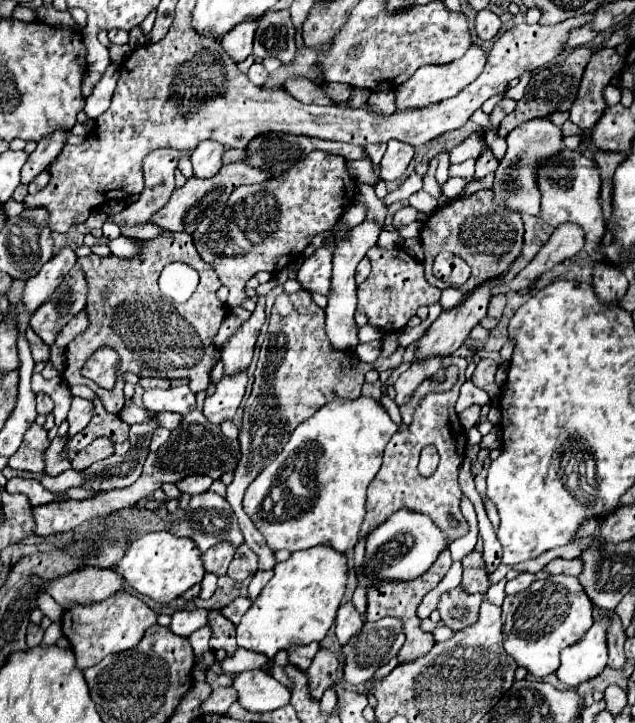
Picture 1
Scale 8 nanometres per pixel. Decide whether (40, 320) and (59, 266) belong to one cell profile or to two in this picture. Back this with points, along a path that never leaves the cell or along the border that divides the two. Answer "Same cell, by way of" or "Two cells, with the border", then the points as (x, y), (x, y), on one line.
Two cells, with the border (33, 314), (50, 299), (56, 287), (62, 283), (64, 277), (76, 266)

